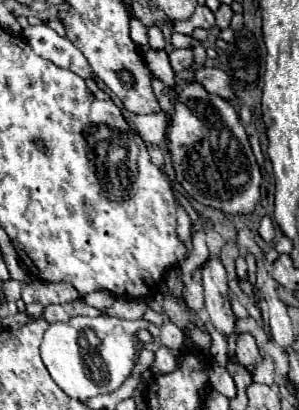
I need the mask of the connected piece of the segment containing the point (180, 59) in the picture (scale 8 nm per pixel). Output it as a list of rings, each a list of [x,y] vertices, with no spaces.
[[[188,47],[188,49],[172,49],[168,57],[170,57],[172,69],[182,71],[182,69],[188,69],[192,65],[194,53],[192,53],[192,47]]]

